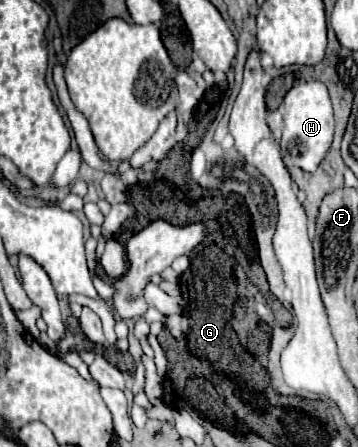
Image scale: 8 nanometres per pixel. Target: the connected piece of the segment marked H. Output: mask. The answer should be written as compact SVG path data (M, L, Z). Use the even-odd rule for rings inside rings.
M296 80L293 88L285 94L285 100L281 104L285 128L281 136L281 154L291 164L299 166L301 170L315 172L321 160L325 158L331 140L333 140L333 108L327 94L327 88L321 82L305 82Z

